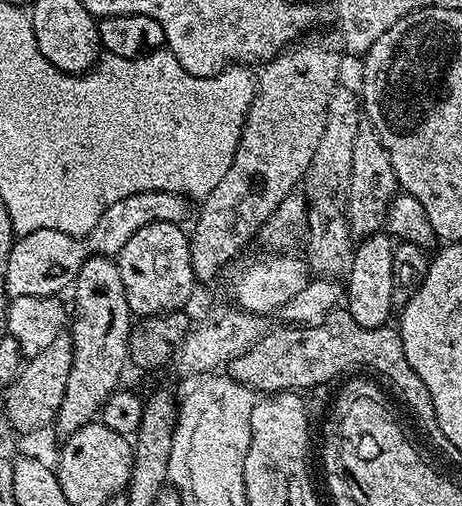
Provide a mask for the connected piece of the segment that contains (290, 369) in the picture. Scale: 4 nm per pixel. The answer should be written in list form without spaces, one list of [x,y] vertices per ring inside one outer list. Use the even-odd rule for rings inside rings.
[[[346,310],[330,312],[320,325],[282,327],[267,330],[251,349],[233,358],[229,365],[232,380],[241,382],[256,394],[274,394],[303,388],[314,390],[319,385],[330,385],[331,380],[350,368],[368,368],[387,376],[388,382],[399,391],[400,398],[411,407],[412,414],[425,431],[439,432],[433,398],[425,382],[417,378],[417,370],[409,366],[409,358],[405,358],[405,346],[398,327],[366,328],[353,322]]]

